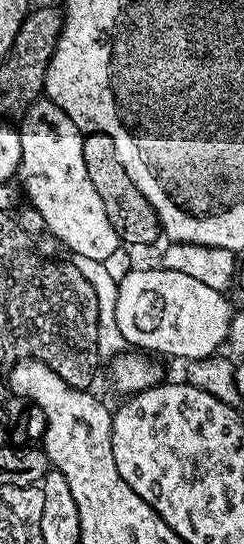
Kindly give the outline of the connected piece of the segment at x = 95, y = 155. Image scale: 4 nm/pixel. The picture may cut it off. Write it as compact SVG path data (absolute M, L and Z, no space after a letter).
M96 130L90 131L84 137L83 157L88 177L95 186L96 193L103 200L103 209L106 210L108 218L113 216L111 226L118 232L120 239L126 245L149 244L156 236L159 236L157 215L151 202L147 202L147 198L143 198L135 182L131 182L127 170L117 168L117 164L109 164L109 152L105 152L105 148L109 148L109 143L112 141L111 138L107 138L107 134Z

